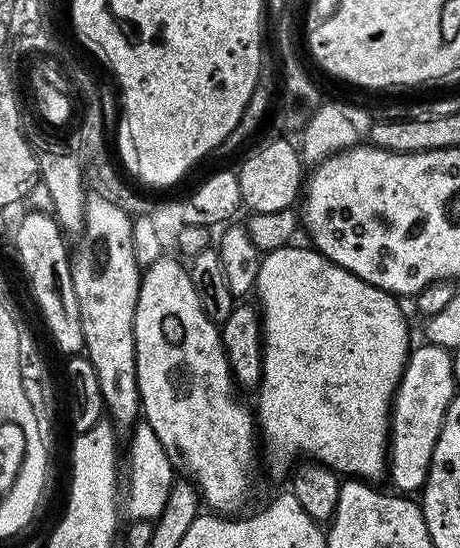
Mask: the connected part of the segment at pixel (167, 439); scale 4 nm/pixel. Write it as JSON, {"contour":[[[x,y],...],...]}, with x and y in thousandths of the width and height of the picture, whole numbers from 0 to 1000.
{"contour":[[[365,467],[335,474],[335,482],[311,487],[304,502],[304,531],[300,533],[300,562],[291,569],[291,628],[296,630],[296,699],[304,710],[309,763],[330,785],[330,799],[350,807],[361,832],[370,839],[376,859],[415,880],[435,898],[441,922],[454,932],[480,942],[513,942],[530,923],[530,900],[548,887],[548,870],[557,865],[557,821],[561,828],[561,772],[554,754],[520,726],[517,706],[504,693],[504,681],[487,648],[487,630],[478,619],[472,589],[459,588],[430,547],[430,533],[409,502],[407,484],[398,476],[380,478]]]}

